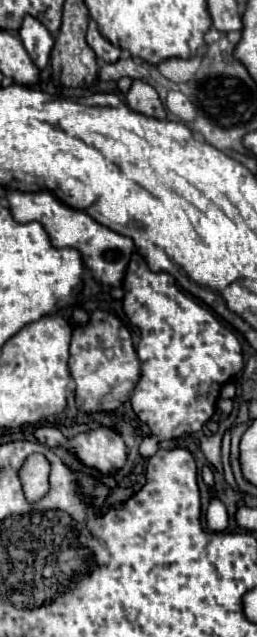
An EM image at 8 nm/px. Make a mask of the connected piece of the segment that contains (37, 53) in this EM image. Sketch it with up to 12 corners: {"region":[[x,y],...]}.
{"region":[[34,17],[20,29],[30,59],[42,71],[54,39]]}

